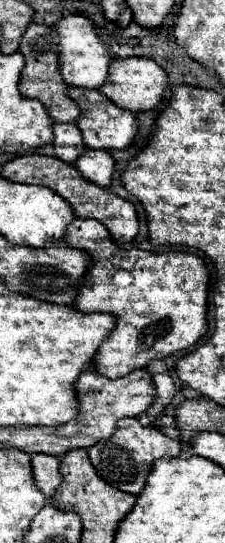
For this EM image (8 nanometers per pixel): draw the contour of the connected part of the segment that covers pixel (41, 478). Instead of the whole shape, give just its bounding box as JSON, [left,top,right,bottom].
[30,453,62,499]

